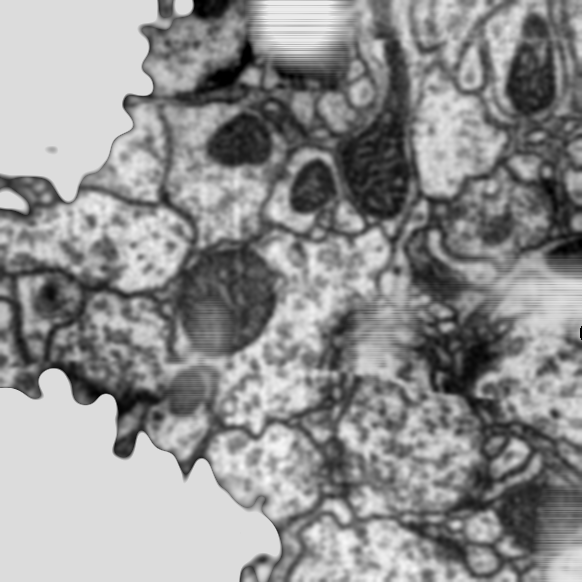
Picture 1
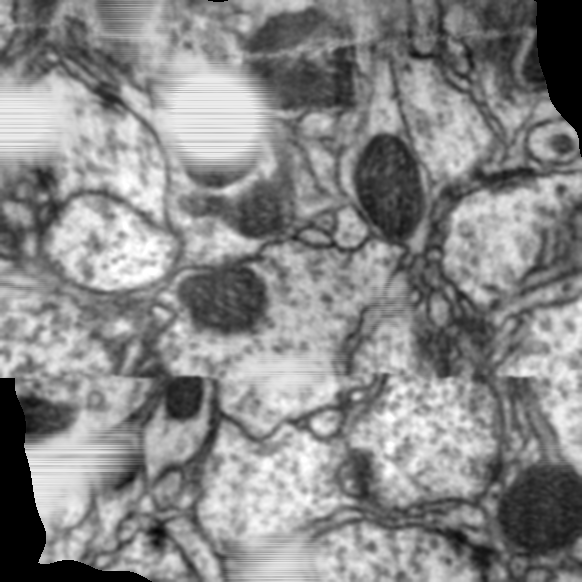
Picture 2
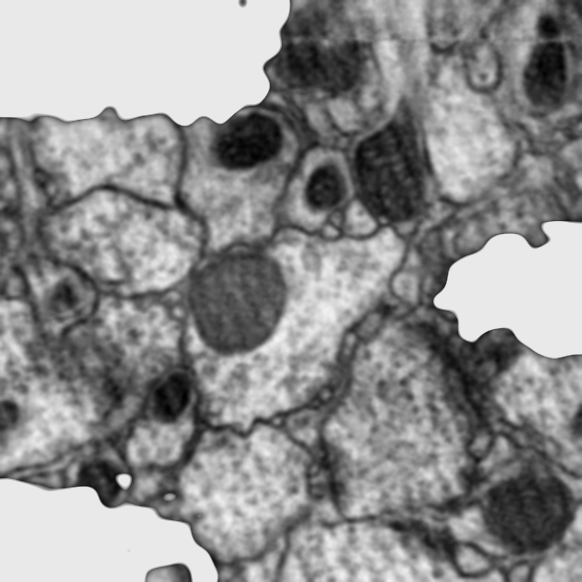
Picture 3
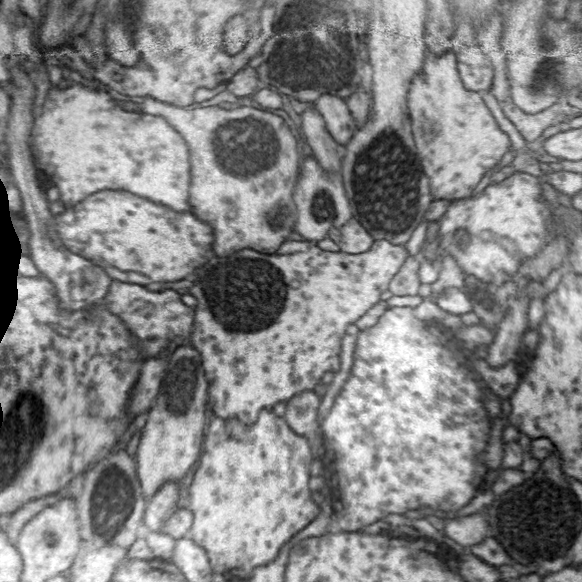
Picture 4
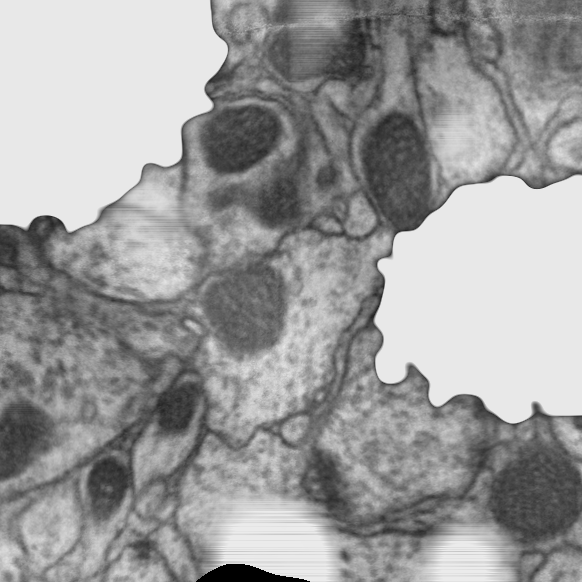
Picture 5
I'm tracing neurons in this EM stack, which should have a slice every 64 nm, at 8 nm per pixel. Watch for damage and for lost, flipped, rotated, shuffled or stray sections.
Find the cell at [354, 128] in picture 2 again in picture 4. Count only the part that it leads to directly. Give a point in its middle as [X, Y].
[360, 106]

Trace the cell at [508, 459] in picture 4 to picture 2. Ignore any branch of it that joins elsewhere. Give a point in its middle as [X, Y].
[514, 438]

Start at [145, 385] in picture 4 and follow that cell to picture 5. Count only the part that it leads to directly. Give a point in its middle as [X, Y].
[165, 377]

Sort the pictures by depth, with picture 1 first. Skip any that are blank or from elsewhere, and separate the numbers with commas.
1, 3, 4, 5, 2

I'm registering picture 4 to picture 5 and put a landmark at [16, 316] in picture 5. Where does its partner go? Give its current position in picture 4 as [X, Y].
[32, 300]

